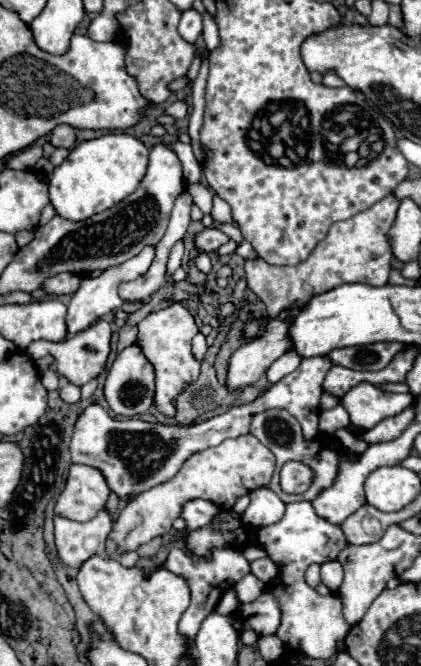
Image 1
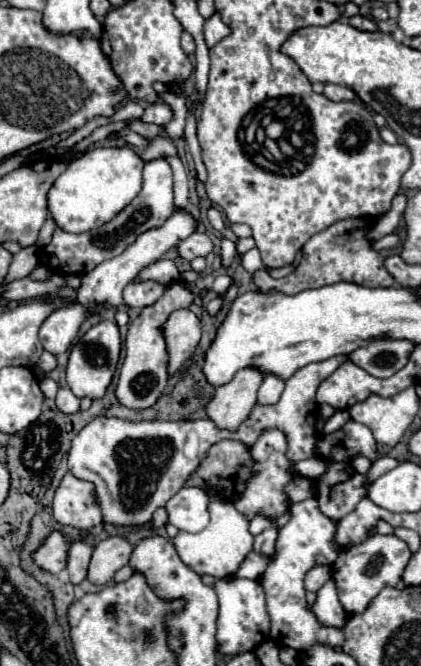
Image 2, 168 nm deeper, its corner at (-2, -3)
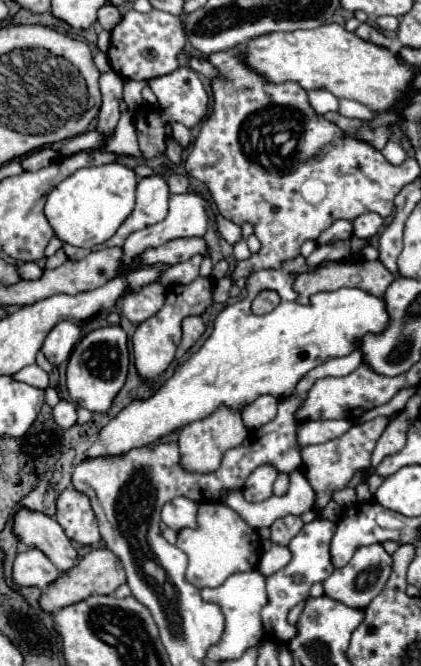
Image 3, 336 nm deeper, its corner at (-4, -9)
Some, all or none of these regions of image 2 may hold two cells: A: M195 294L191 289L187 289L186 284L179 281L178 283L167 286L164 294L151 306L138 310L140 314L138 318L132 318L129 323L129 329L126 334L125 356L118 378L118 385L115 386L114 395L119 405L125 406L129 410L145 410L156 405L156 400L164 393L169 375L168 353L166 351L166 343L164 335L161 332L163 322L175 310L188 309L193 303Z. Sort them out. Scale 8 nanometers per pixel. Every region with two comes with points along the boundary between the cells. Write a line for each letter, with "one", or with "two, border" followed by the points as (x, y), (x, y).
A: one

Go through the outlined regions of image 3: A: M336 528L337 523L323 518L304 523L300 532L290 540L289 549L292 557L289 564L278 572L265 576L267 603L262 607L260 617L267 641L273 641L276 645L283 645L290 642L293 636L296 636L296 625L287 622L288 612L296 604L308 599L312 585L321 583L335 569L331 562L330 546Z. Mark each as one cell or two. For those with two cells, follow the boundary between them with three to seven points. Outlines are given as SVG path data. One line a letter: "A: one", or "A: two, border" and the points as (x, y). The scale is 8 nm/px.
A: one

